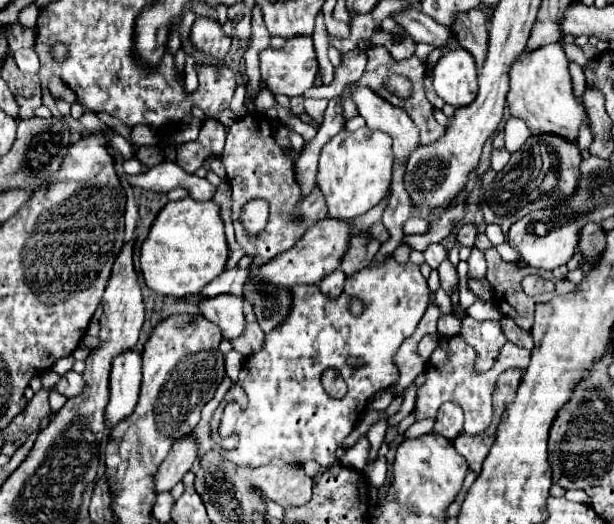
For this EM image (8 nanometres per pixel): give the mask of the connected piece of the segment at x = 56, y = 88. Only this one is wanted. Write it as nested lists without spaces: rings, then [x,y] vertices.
[[[53,77],[51,81],[49,81],[49,91],[51,91],[51,95],[55,97],[55,99],[63,99],[63,101],[67,101],[67,103],[75,103],[75,93],[59,79],[59,77]]]

